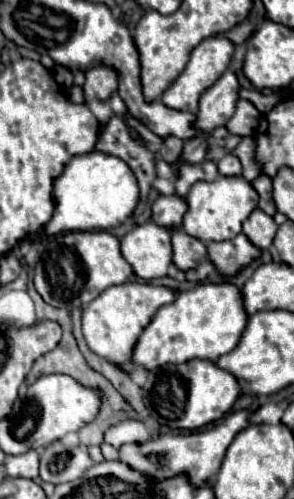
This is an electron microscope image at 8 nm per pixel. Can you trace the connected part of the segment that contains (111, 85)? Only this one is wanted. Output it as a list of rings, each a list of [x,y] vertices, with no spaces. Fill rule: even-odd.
[[[95,67],[85,73],[85,85],[83,95],[85,103],[91,103],[95,99],[107,101],[107,97],[117,89],[117,73],[109,67]]]

